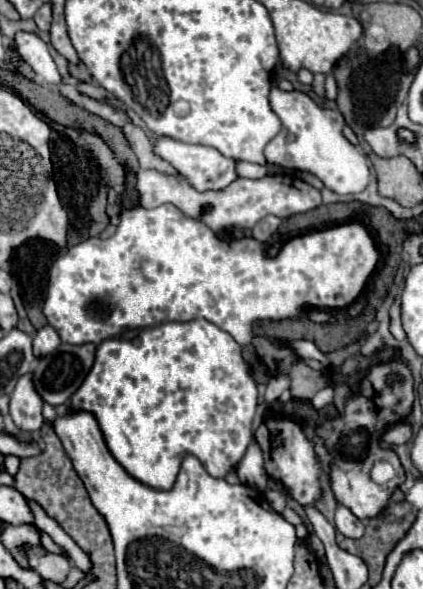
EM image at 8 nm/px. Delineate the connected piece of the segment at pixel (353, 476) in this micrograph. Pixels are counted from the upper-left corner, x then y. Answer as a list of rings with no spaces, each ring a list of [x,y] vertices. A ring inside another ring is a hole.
[[[379,451],[375,455],[371,455],[371,459],[363,461],[363,463],[331,463],[329,465],[329,481],[331,481],[331,491],[337,499],[337,503],[349,507],[353,511],[355,517],[359,519],[371,519],[371,515],[379,515],[379,511],[383,511],[383,507],[387,507],[387,501],[389,501],[389,495],[391,495],[391,489],[399,487],[405,479],[405,473],[403,473],[403,467],[399,463],[399,457],[393,453],[393,451]],[[371,459],[387,459],[393,467],[395,467],[395,473],[397,477],[385,485],[375,485],[369,477],[371,473]]]

